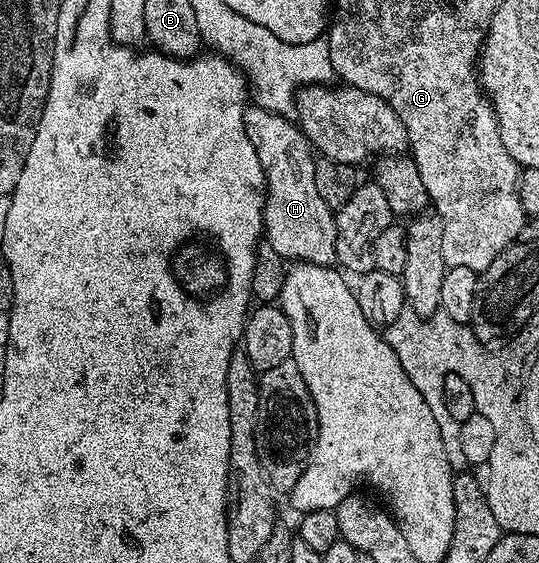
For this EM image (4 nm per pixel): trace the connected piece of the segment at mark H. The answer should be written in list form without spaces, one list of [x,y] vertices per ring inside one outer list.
[[[256,107],[246,108],[245,134],[247,139],[251,139],[251,147],[255,147],[255,155],[259,155],[259,163],[263,167],[265,176],[264,240],[269,241],[271,247],[286,262],[332,266],[337,260],[335,255],[337,219],[334,210],[329,209],[327,203],[323,203],[323,199],[319,199],[319,191],[315,187],[315,150],[313,146],[288,116]]]

